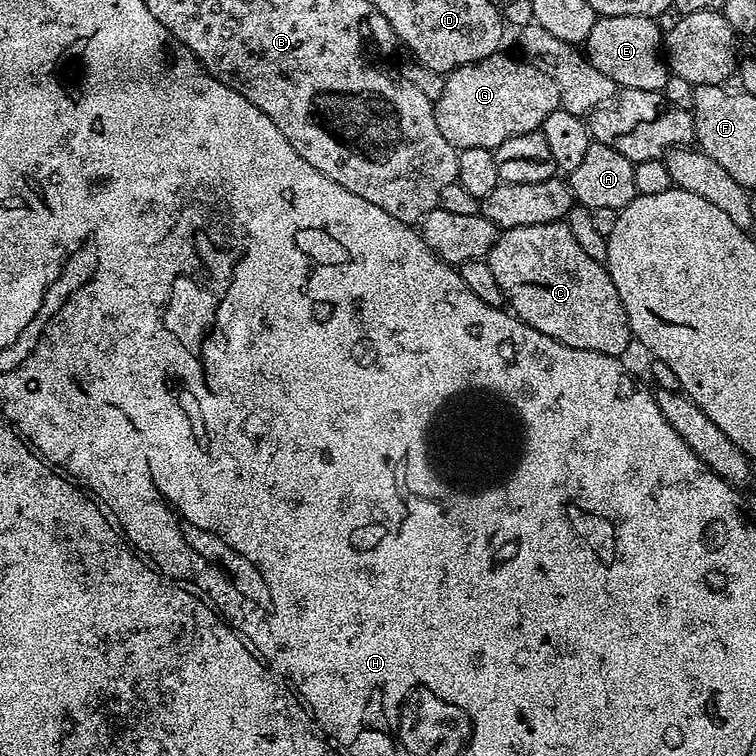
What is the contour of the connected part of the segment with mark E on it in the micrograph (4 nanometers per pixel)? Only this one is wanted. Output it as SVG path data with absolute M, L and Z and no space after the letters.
M602 16L594 22L586 41L588 60L606 78L610 78L621 89L650 90L659 92L665 86L670 69L662 55L662 33L660 25L650 16Z

